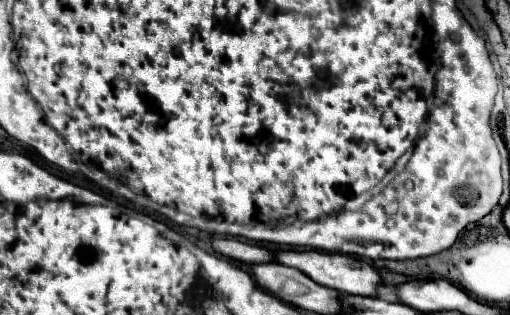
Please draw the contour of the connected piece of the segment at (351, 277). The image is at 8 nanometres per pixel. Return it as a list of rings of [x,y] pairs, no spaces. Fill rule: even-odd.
[[[284,250],[284,252],[276,252],[274,258],[284,264],[284,266],[292,266],[302,270],[306,276],[310,276],[314,282],[334,288],[338,292],[346,292],[346,294],[354,294],[354,296],[378,296],[378,288],[382,286],[382,278],[380,274],[364,260],[354,258],[354,256],[344,256],[344,254],[324,254],[324,252],[292,252],[292,250]]]

